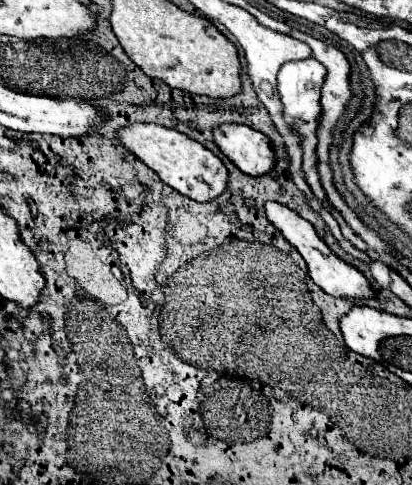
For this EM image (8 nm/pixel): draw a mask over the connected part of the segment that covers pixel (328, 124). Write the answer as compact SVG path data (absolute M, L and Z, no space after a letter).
M277 23L275 29L281 31L281 33L291 35L291 37L303 41L303 43L307 43L311 47L311 57L321 61L321 65L327 69L327 77L325 77L325 83L323 83L323 89L321 89L323 115L319 119L317 133L321 129L321 133L329 135L327 137L327 151L329 151L331 129L335 127L337 119L341 117L341 113L345 109L345 103L351 97L351 91L349 91L349 71L351 71L349 61L337 47L331 47L331 45L327 45L323 41L317 41L311 35L305 35L301 31L297 31L297 29L291 29L285 23Z

